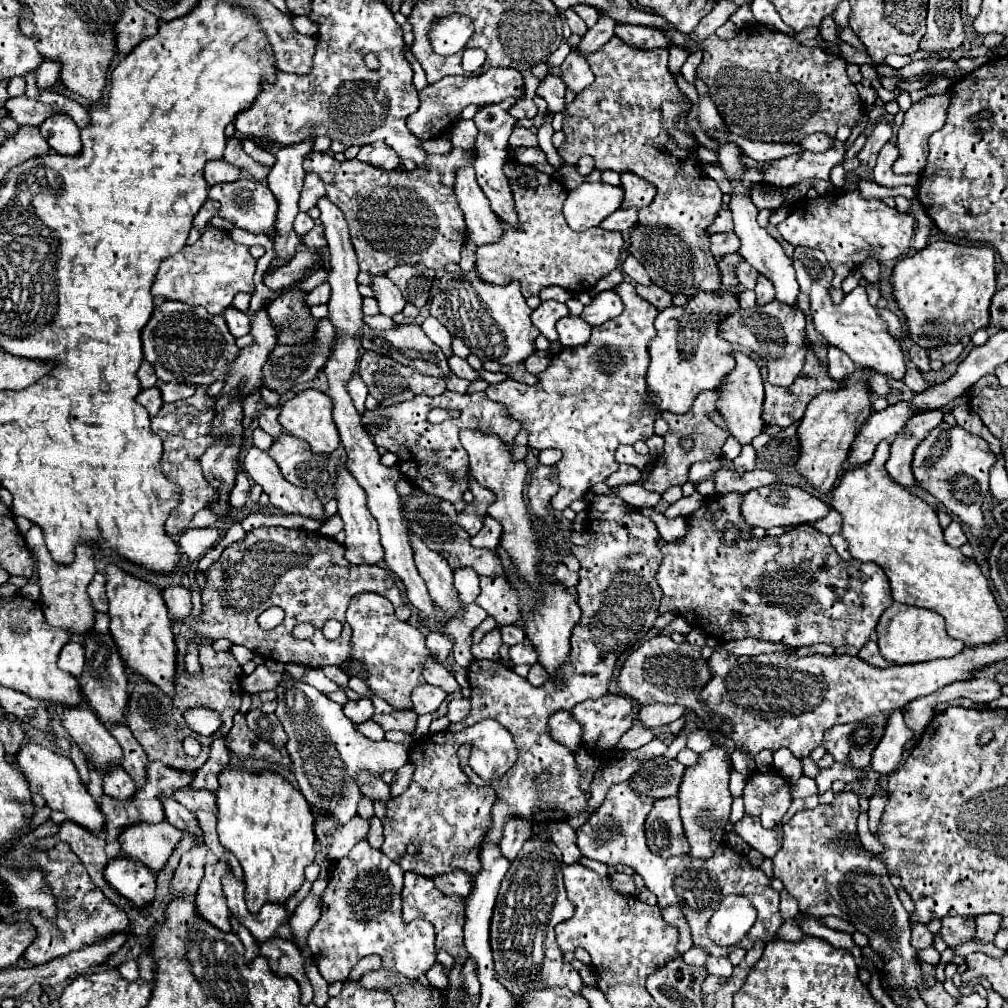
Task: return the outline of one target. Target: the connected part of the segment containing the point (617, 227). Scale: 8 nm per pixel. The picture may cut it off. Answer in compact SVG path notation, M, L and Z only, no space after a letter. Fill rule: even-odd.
M617 209L613 215L609 215L609 219L605 219L605 223L601 223L603 229L609 231L627 231L631 227L635 227L637 223L637 209Z

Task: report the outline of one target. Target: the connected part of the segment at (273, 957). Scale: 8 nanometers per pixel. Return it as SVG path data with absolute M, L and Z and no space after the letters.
M271 937L263 943L257 941L257 945L261 955L269 959L269 967L277 971L277 975L291 975L299 983L301 1003L309 1005L309 1001L313 999L313 987L305 975L305 957L301 955L299 947L293 941L281 937Z

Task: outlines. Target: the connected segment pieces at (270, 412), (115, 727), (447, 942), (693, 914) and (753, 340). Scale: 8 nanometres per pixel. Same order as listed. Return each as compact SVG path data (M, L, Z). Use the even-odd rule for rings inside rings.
M261 409L259 415L257 415L259 427L261 427L265 433L269 433L273 439L277 439L279 435L285 433L283 427L279 425L279 421L277 421L277 415L279 415L279 409Z
M113 723L107 729L111 731L111 735L119 741L119 745L123 749L121 765L135 779L137 787L141 787L141 783L145 781L145 765L147 765L147 755L143 751L143 747L137 743L137 739L133 737L133 733L129 731L129 727L125 723Z
M407 871L401 899L403 899L401 917L405 923L409 923L417 917L427 919L429 923L433 923L433 927L437 931L437 941L435 941L437 949L451 953L455 957L455 961L465 961L469 957L469 953L463 947L463 939L461 939L461 931L463 931L463 923L465 923L465 899L461 899L461 895L443 895L441 891L437 891L437 887L433 885L433 881L429 877Z
M629 781L617 783L607 791L607 797L599 811L595 811L585 825L577 831L577 845L581 853L589 859L607 863L607 865L631 865L645 881L645 887L657 895L657 905L659 909L667 909L671 905L679 907L691 927L693 933L693 943L707 947L707 951L713 957L723 957L729 955L733 949L729 947L719 947L707 937L707 921L711 919L711 913L719 907L721 899L735 893L747 897L753 907L757 909L757 923L753 925L753 937L761 939L763 943L769 943L779 927L781 927L781 915L779 915L779 893L771 887L771 881L767 875L749 863L745 855L735 853L729 845L719 845L715 855L711 859L689 859L689 855L679 855L679 857L669 857L663 859L655 853L649 851L645 843L645 831L643 823L647 817L647 811L653 807L653 799L639 797L637 793L631 791ZM613 803L613 807L611 807ZM681 889L683 889L683 899L681 899ZM761 927L761 931L759 931Z
M775 299L763 307L755 305L751 309L739 309L735 315L721 323L721 337L735 341L743 351L755 351L765 361L769 369L769 383L779 387L791 387L801 367L805 365L809 345L805 343L805 315L795 307L785 307Z

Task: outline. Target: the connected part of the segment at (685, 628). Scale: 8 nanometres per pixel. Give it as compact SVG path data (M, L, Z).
M675 617L665 629L661 629L661 635L671 635L671 633L683 633L683 635L687 635L689 631L691 631L691 627L689 627L689 623L685 621L685 619L681 619L681 617Z

